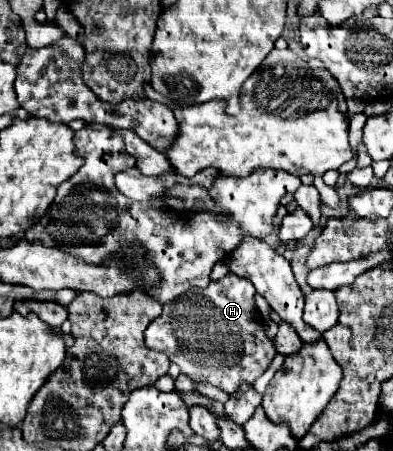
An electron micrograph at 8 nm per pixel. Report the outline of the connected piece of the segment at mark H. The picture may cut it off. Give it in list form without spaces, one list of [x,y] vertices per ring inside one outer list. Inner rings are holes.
[[[232,272],[218,282],[210,282],[208,294],[188,292],[176,302],[164,304],[164,312],[160,314],[160,318],[150,322],[150,326],[146,328],[146,346],[150,350],[168,354],[170,360],[176,362],[190,380],[208,380],[224,392],[232,394],[242,382],[252,384],[258,376],[262,376],[276,356],[272,340],[264,334],[264,320],[256,310],[254,294],[256,290],[252,282],[248,282],[246,278],[238,278]]]

